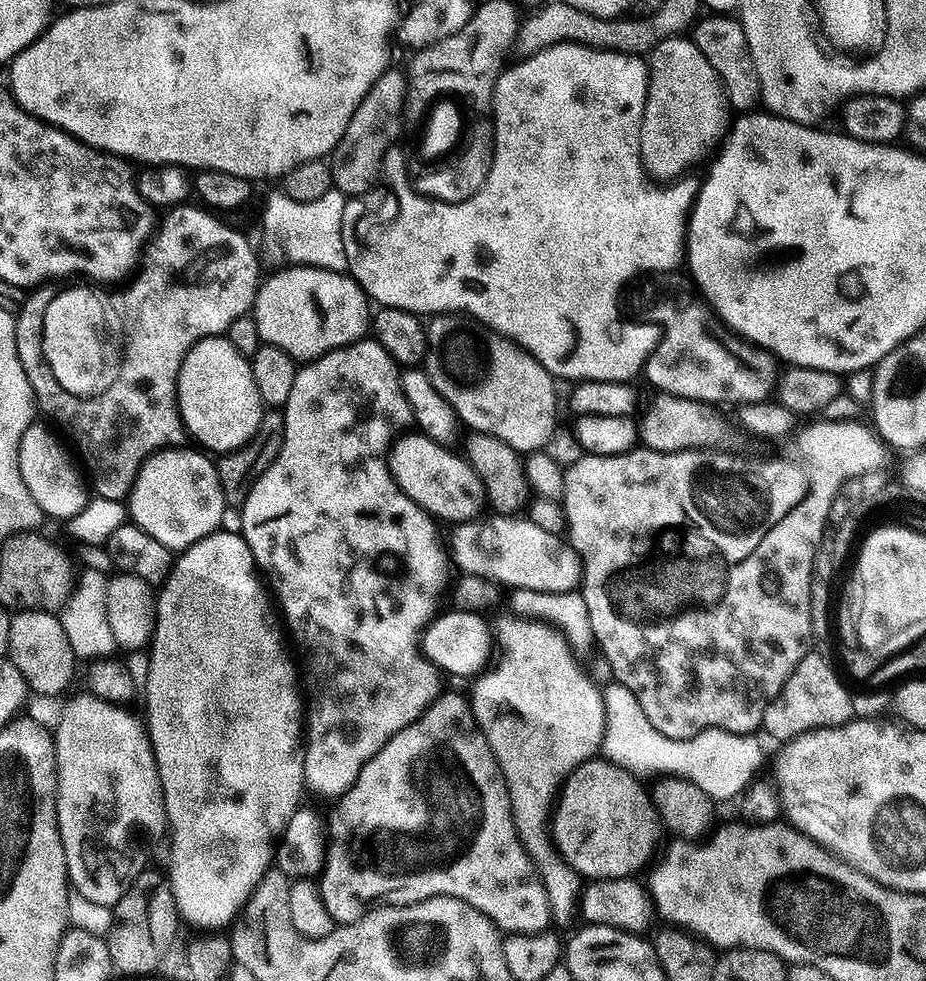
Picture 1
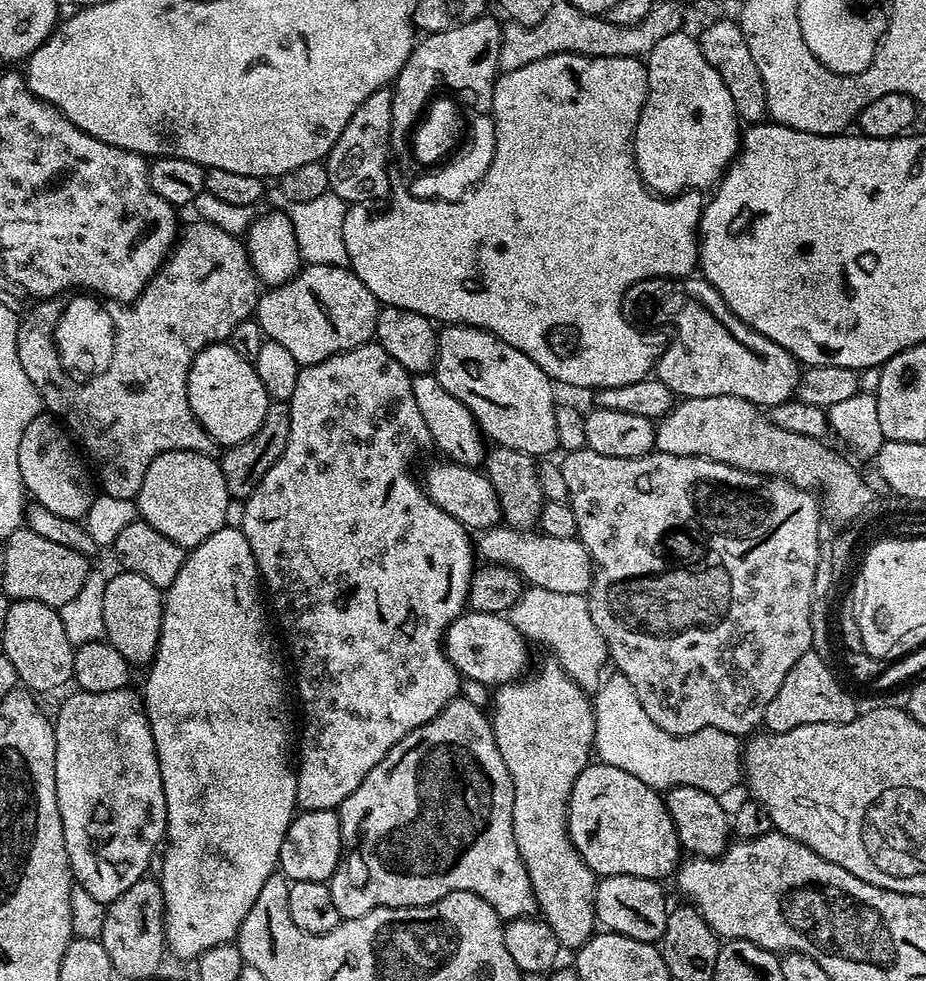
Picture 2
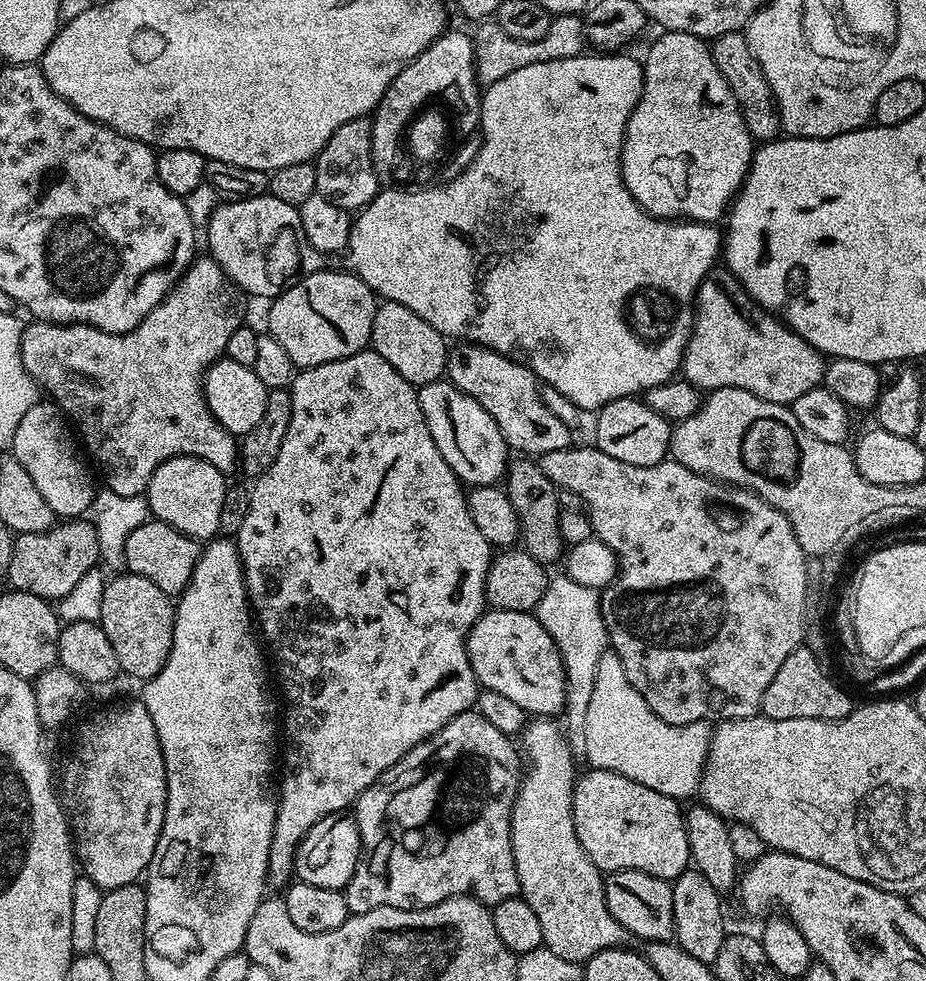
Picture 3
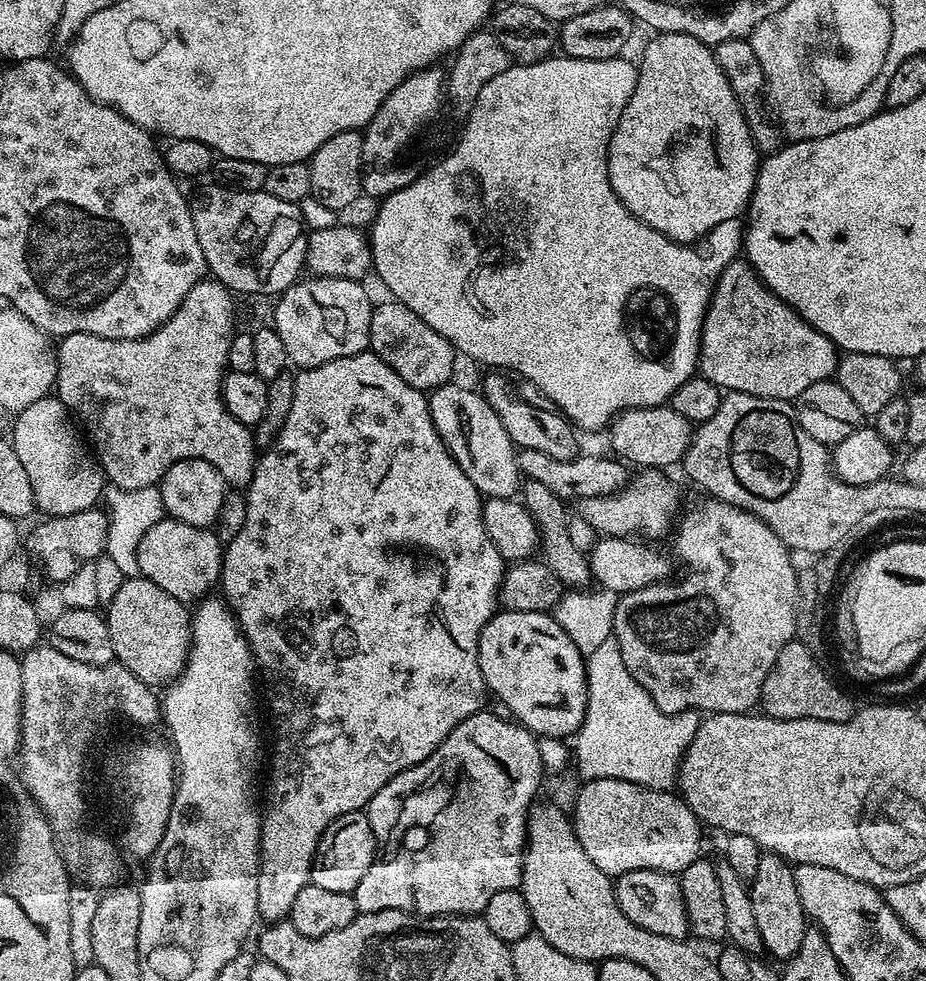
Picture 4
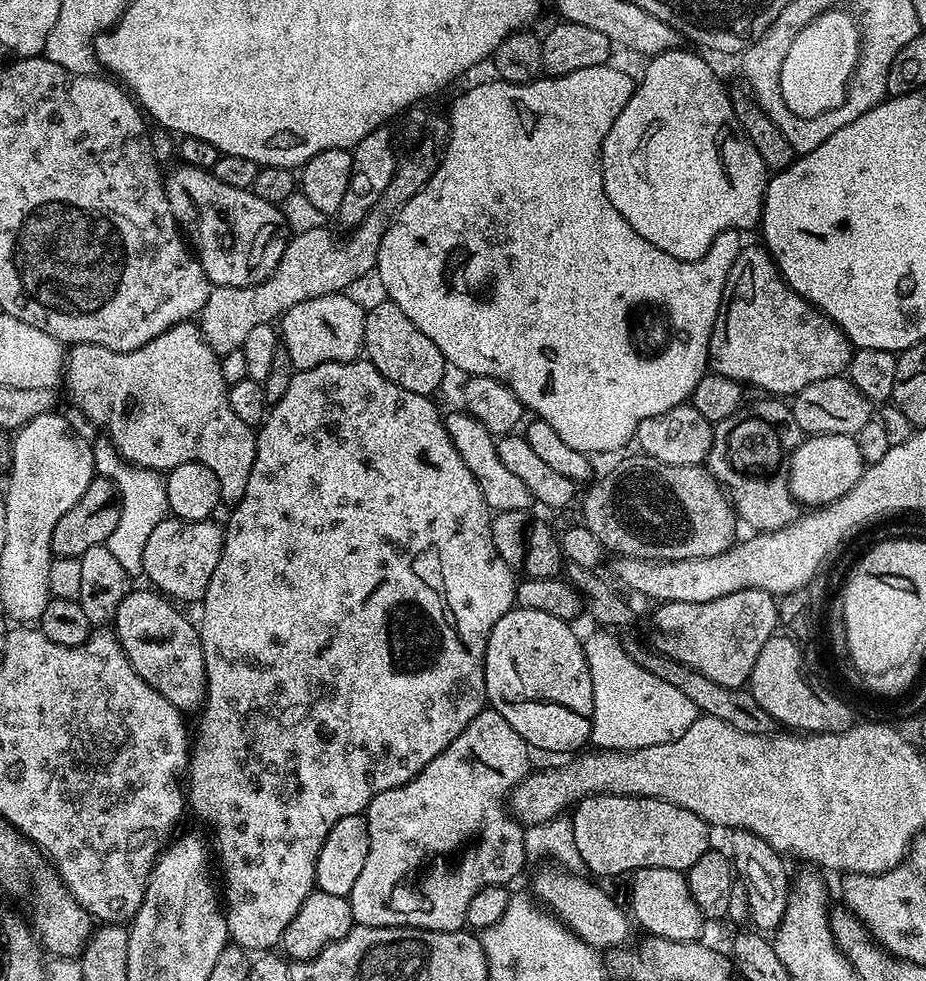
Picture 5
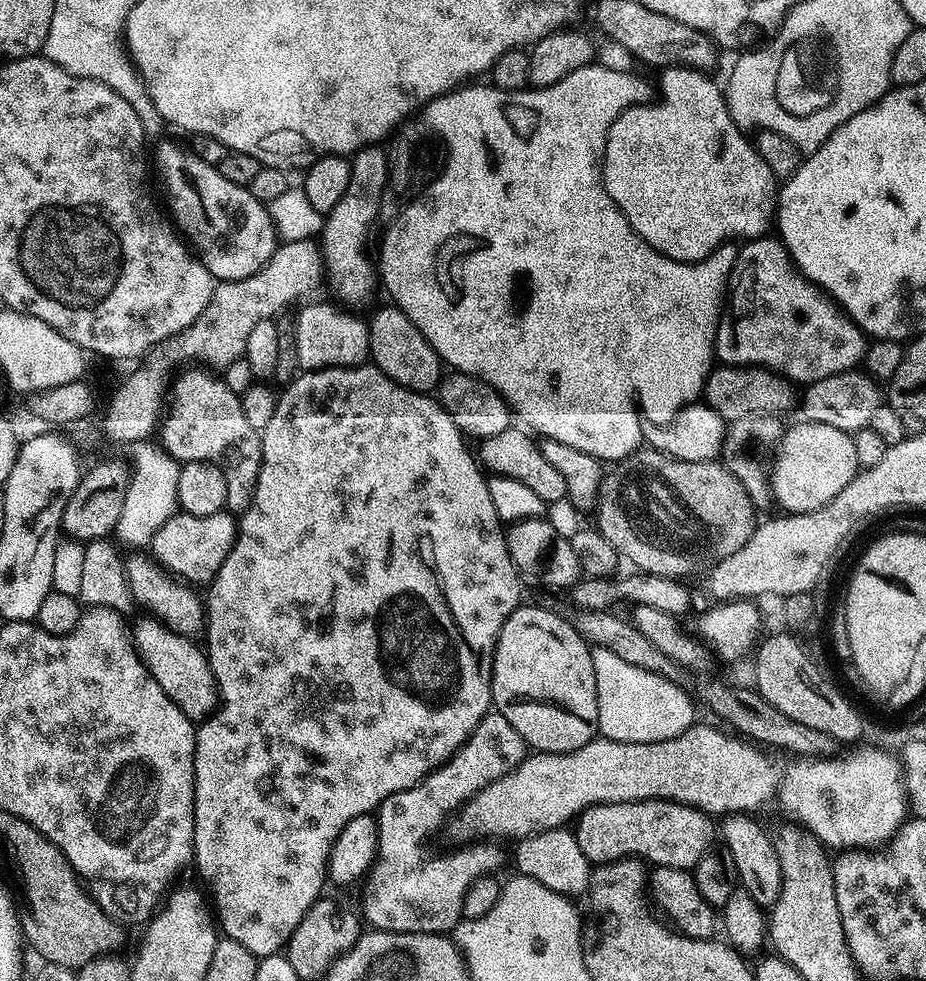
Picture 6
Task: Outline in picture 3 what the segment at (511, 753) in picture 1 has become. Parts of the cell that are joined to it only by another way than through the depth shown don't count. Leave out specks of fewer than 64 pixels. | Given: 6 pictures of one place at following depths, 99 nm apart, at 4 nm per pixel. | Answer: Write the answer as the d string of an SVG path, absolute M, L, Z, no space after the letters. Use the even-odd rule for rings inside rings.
M536 718L531 722L533 724L524 732L524 744L522 740L522 752L527 760L526 775L520 781L520 790L512 807L512 849L520 896L528 903L530 910L534 910L534 915L542 925L543 947L558 954L558 958L583 965L602 950L627 945L630 937L614 914L610 914L610 906L606 906L604 876L594 866L594 862L590 862L586 850L582 850L582 842L578 842L578 834L574 830L572 790L578 778L568 737L561 725L555 724L555 719Z

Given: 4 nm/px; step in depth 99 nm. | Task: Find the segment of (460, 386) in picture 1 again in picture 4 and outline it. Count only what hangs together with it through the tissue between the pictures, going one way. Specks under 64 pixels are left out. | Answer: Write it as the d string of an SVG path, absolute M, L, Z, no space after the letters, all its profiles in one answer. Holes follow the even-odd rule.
M492 370L484 380L482 395L490 402L490 406L498 414L502 426L506 426L506 434L516 443L517 449L542 450L542 454L550 454L550 458L559 460L572 460L581 451L576 441L577 429L559 411L538 410L521 399L515 391L508 389L507 375ZM505 376L505 377L504 377Z

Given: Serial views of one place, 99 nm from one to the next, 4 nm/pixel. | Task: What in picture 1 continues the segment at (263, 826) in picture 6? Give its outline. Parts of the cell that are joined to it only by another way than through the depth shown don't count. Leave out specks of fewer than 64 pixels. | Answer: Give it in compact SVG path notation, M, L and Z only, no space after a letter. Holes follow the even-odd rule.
M365 338L365 339L362 339L362 340L355 340L355 341L354 341L354 343L353 343L353 344L345 344L345 345L344 345L344 347L342 347L342 348L335 348L335 350L334 350L334 351L332 351L332 352L328 352L328 353L327 353L327 354L325 354L325 355L324 355L324 356L319 356L319 358L317 358L317 360L310 360L310 361L307 361L307 363L305 363L305 364L304 364L304 365L303 365L303 366L300 366L300 367L297 367L297 369L296 369L296 377L295 377L295 378L294 378L294 386L293 386L293 387L292 387L292 389L290 389L290 398L286 398L286 402L285 402L285 403L284 403L284 404L283 404L283 405L282 405L282 411L283 411L283 413L284 413L284 441L283 441L283 442L282 442L282 450L278 450L278 458L274 458L274 462L270 462L270 466L269 466L269 467L268 467L268 469L267 469L267 470L266 470L266 474L262 474L262 478L258 478L258 482L254 482L254 486L253 486L253 487L252 487L252 489L251 489L251 490L250 490L250 494L249 494L249 495L248 495L248 497L247 497L247 498L246 498L246 502L245 502L245 503L244 503L244 507L243 507L243 508L241 508L241 509L239 509L239 512L238 512L238 516L240 516L240 525L238 525L238 531L239 531L239 533L240 533L240 535L241 535L241 536L243 536L243 537L244 537L244 541L245 541L245 542L246 542L246 543L248 543L248 545L249 545L249 546L250 546L250 550L251 550L251 551L252 551L252 553L253 553L253 554L254 554L254 558L255 558L255 559L256 559L256 566L257 566L257 569L259 569L259 571L260 571L260 572L261 572L261 573L263 573L263 575L264 575L264 576L265 576L265 577L266 577L266 580L267 580L267 583L268 583L268 584L269 584L269 585L270 585L270 588L271 588L271 591L272 591L272 592L273 592L273 593L274 593L274 596L275 596L275 599L276 599L276 600L277 600L277 601L278 601L278 608L279 608L279 611L280 611L280 612L281 612L281 613L282 613L282 616L283 616L283 619L284 619L284 620L285 620L285 621L286 621L286 624L287 624L287 627L288 627L288 628L289 628L289 629L290 629L290 632L291 632L291 628L290 628L290 627L292 627L292 632L293 632L293 634L294 634L294 635L296 635L296 640L297 640L297 642L298 642L298 643L300 643L300 644L301 644L301 646L302 646L302 647L304 647L304 664L303 664L303 660L302 660L302 668L303 668L303 671L304 671L304 672L305 672L305 673L306 673L306 688L307 688L307 684L308 684L308 688L309 688L309 692L308 692L308 688L307 688L307 692L306 692L306 745L305 745L305 748L304 748L304 782L305 782L305 785L307 785L307 787L308 787L308 788L309 788L309 789L311 789L311 791L312 791L312 788L313 788L313 790L314 790L314 791L316 791L316 792L317 792L317 794L318 794L318 795L320 795L320 796L332 796L332 797L331 797L331 798L339 798L339 797L341 797L341 796L343 796L343 794L344 794L344 792L345 792L345 791L346 791L346 790L350 790L350 786L354 786L354 782L355 782L355 781L356 781L356 779L357 779L357 778L358 778L358 774L359 774L359 773L360 773L360 772L361 772L361 770L363 770L363 769L364 769L364 767L365 767L365 766L366 766L366 762L370 762L370 758L374 758L374 754L378 754L378 750L382 750L382 746L386 746L386 742L390 742L390 738L394 738L394 734L398 734L398 730L402 730L402 729L403 729L403 728L405 728L405 727L406 727L406 726L410 726L410 722L414 722L414 721L415 721L415 720L416 720L416 719L417 719L417 718L418 718L418 717L420 717L420 715L421 715L421 714L422 714L422 713L424 713L424 711L425 711L425 710L427 710L427 709L428 709L428 707L430 707L430 705L431 705L431 704L433 704L433 703L434 703L434 702L435 702L435 701L436 701L436 697L437 697L437 696L439 696L439 695L441 695L441 692L442 692L442 687L441 687L441 688L440 688L440 679L442 679L442 673L441 673L441 671L440 671L440 669L439 669L439 668L436 668L436 667L434 667L434 665L432 665L432 664L431 664L431 662L430 662L430 661L429 661L429 660L428 660L428 659L426 659L426 657L425 657L425 656L424 656L424 653L423 653L423 652L421 652L421 651L420 651L420 646L419 646L419 645L420 645L420 638L421 638L421 635L422 635L422 633L423 633L423 631L424 631L424 629L425 629L425 628L427 628L427 627L428 627L428 625L429 625L429 623L430 623L430 621L431 621L431 620L432 620L432 619L433 619L433 616L434 616L434 613L435 613L435 612L436 612L436 611L437 611L437 608L436 608L436 595L438 595L438 594L439 594L439 592L440 592L440 587L442 587L442 586L443 586L443 584L444 584L444 583L446 583L446 584L445 584L445 585L447 585L447 584L448 584L448 583L449 583L449 580L448 580L448 568L449 568L449 569L450 569L450 556L449 556L449 553L448 553L448 552L447 552L447 551L446 551L446 548L445 548L445 545L444 545L444 548L443 548L443 546L442 546L442 545L440 545L440 536L439 536L439 534L438 534L438 533L436 533L436 527L438 527L438 524L437 524L437 521L436 521L436 520L435 520L435 519L433 519L433 517L431 517L431 516L429 516L429 514L428 514L428 512L427 512L427 511L426 511L426 509L424 509L424 508L423 508L423 507L422 507L422 506L418 506L418 505L417 505L417 504L415 504L415 502L413 502L413 500L411 500L411 499L410 499L410 498L409 498L409 496L407 496L407 494L405 494L405 492L403 492L403 491L402 491L402 490L401 490L401 489L400 489L400 487L399 487L399 486L398 486L398 482L394 482L394 478L393 478L393 477L392 477L392 475L391 475L391 474L390 474L390 470L389 470L389 469L388 469L388 462L387 462L387 459L386 459L386 457L387 457L387 455L388 455L388 449L389 449L389 448L391 448L391 446L392 446L392 442L393 442L393 439L394 439L394 437L395 437L395 436L396 436L396 435L397 435L397 432L398 432L398 430L404 430L404 429L407 429L407 428L408 428L408 427L409 427L409 425L411 425L411 424L412 424L412 423L413 423L413 419L412 419L412 411L411 411L411 410L410 410L410 402L406 402L406 394L402 394L402 382L401 382L401 381L400 381L400 374L401 374L401 369L400 369L400 368L399 368L399 367L398 367L398 365L397 365L397 363L396 363L396 361L395 361L395 360L393 360L393 359L392 359L392 355L391 355L391 354L390 354L390 353L388 353L388 352L387 352L387 350L385 350L385 348L383 348L383 347L382 347L382 346L381 346L381 345L380 345L380 344L379 344L379 342L378 342L378 341L377 341L377 340L375 340L375 339L374 339L374 338ZM389 554L391 554L391 555L393 555L393 556L395 556L395 557L397 557L397 558L399 558L399 559L400 559L400 560L401 560L401 561L402 561L402 564L403 564L403 567L404 567L404 568L405 568L405 566L406 566L406 567L408 567L408 572L409 572L409 574L410 574L410 575L412 575L412 584L403 584L403 582L402 582L402 581L400 581L400 580L392 580L392 579L396 579L396 578L386 578L386 576L385 576L385 573L383 573L383 572L381 572L381 571L380 571L380 570L379 570L379 568L378 568L378 567L377 567L377 561L378 561L378 560L379 560L379 559L380 559L380 557L382 557L382 556L386 556L386 555L389 555Z

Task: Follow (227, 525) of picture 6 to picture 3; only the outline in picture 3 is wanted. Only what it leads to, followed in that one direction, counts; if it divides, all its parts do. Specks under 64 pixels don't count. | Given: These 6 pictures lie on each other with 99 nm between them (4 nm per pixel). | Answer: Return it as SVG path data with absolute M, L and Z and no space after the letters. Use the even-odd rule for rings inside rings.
M150 518L145 524L138 526L138 530L130 534L130 538L126 538L124 568L133 576L150 578L150 582L154 582L158 590L176 598L186 590L196 563L200 560L201 551L201 545L194 537L174 530L174 526L166 522Z

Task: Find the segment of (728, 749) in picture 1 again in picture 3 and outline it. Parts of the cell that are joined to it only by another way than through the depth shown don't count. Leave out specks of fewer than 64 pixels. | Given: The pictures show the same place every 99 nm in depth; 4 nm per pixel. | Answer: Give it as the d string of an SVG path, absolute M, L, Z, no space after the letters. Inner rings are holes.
M607 650L602 654L586 713L585 754L592 768L617 772L634 782L642 782L642 786L650 786L650 790L658 790L658 794L684 802L687 796L697 795L713 731L713 725L707 720L682 726L662 722L646 706L646 696L630 686L620 652Z

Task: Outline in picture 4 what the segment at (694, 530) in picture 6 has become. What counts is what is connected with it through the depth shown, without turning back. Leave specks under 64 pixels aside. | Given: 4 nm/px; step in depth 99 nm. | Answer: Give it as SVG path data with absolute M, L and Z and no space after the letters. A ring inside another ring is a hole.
M646 468L635 474L637 476L633 480L631 477L618 491L605 496L591 496L588 504L584 504L586 522L590 522L601 537L633 536L652 541L673 531L678 520L676 511L680 508L680 492L675 482L668 477L667 471L658 468Z

